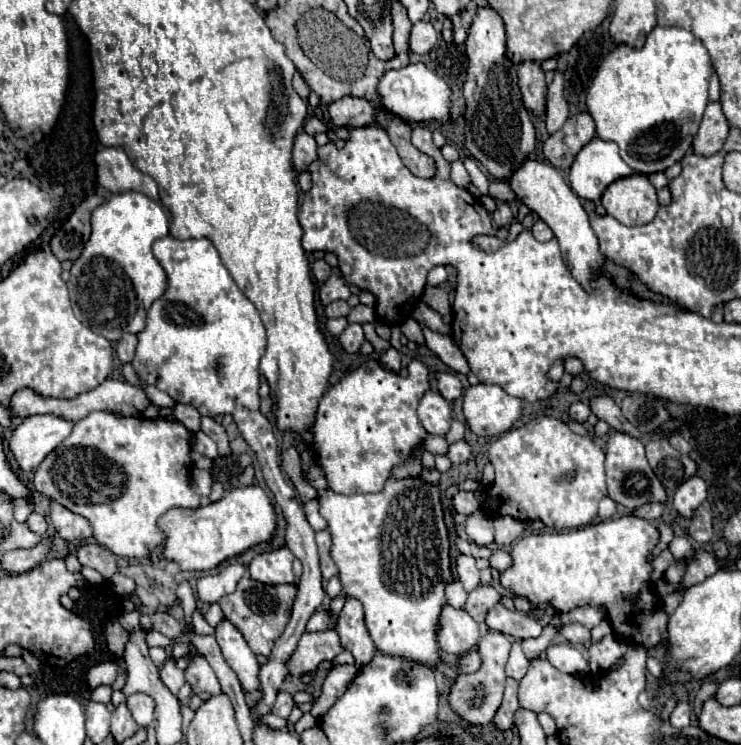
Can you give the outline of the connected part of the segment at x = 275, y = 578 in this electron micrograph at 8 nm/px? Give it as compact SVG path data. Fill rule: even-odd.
M280 548L268 554L256 556L248 572L254 580L260 580L262 584L276 586L276 584L296 584L296 576L292 572L292 560L294 554L288 548Z

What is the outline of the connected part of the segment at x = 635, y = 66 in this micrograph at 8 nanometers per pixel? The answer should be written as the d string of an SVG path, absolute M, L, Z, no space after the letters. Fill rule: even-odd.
M654 26L654 30L652 30L652 32L648 34L648 38L646 38L644 48L636 50L636 48L630 48L630 46L626 46L626 44L620 44L620 46L616 46L616 48L602 60L602 64L598 66L598 72L596 72L590 88L588 88L588 94L586 94L588 112L590 112L590 116L592 116L594 122L596 122L596 134L598 134L602 140L612 140L612 142L616 142L616 144L620 146L620 156L622 156L622 160L624 160L632 170L636 170L638 174L664 172L664 170L670 168L672 164L680 162L680 160L684 158L684 154L686 154L686 152L690 150L690 146L692 146L692 138L694 138L694 134L698 132L698 124L700 124L700 120L702 120L702 112L704 112L704 108L706 108L706 104L708 104L708 82L710 82L710 76L712 76L712 62L710 62L708 50L704 48L704 44L702 44L696 36L692 36L688 30L676 28L676 26L670 26L670 28L666 28L666 26Z

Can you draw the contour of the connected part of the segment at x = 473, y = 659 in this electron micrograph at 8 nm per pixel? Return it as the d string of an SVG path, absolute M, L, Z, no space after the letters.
M472 648L470 652L466 652L464 656L458 658L458 670L460 672L476 672L480 668L480 656L478 656L478 650Z

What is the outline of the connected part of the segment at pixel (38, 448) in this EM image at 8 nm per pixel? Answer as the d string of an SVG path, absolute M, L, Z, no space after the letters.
M52 414L28 416L14 428L10 438L10 450L20 468L36 470L40 462L70 436L74 424L76 422Z

